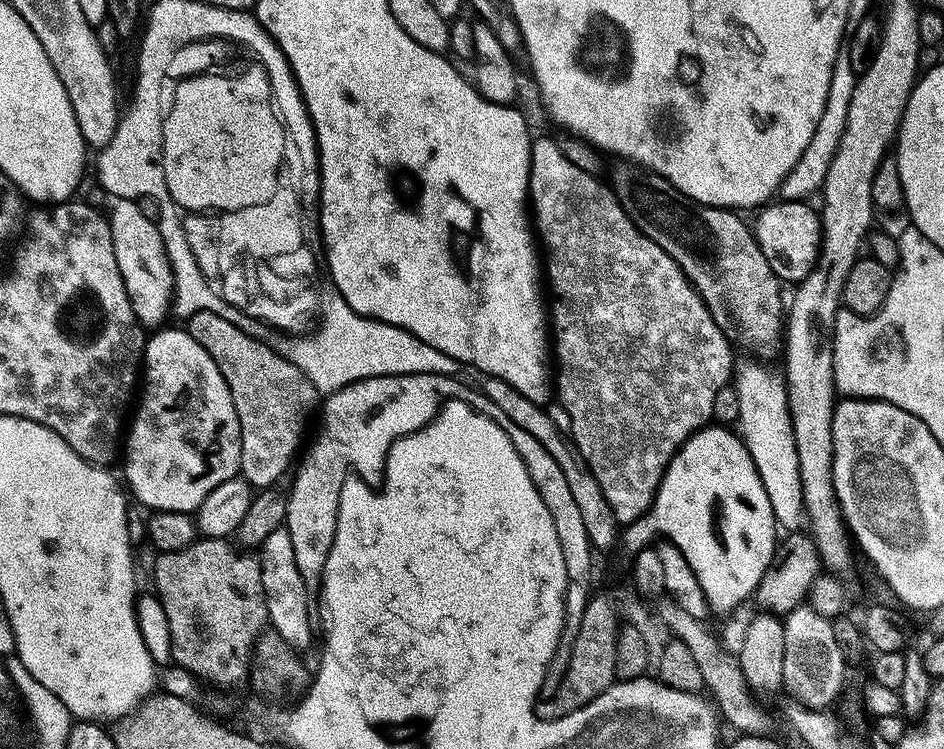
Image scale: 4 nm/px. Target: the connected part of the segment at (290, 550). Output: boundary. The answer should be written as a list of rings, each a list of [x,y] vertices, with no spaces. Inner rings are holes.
[[[287,527],[273,528],[260,544],[258,555],[262,570],[262,590],[266,590],[266,610],[271,631],[282,634],[291,648],[305,650],[312,644],[312,608],[308,605],[310,589],[298,574],[294,558],[294,542],[290,542]]]

